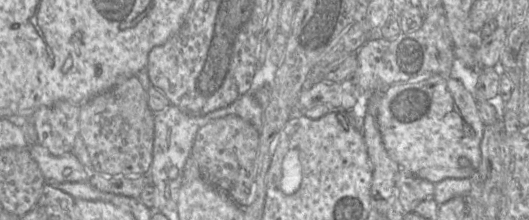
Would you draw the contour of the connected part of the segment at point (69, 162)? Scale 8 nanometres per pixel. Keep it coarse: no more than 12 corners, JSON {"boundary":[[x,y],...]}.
{"boundary":[[29,145],[46,184],[88,181],[73,152],[54,156]]}

